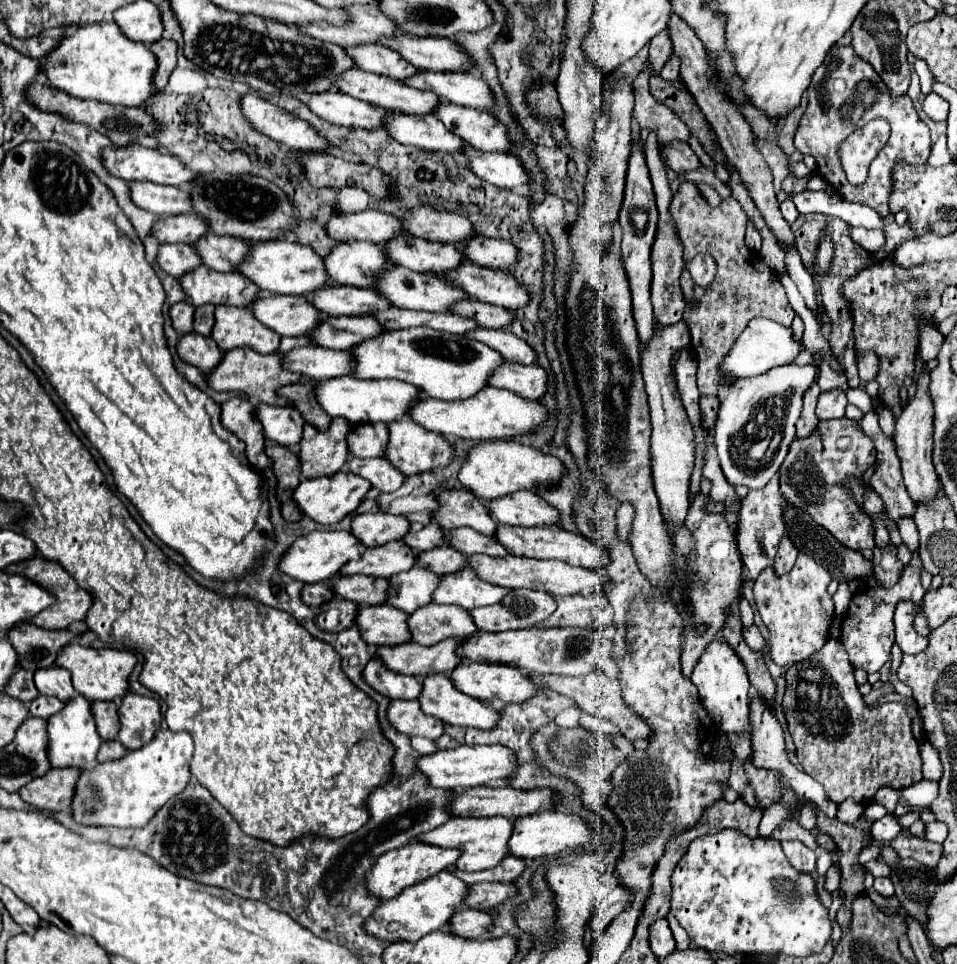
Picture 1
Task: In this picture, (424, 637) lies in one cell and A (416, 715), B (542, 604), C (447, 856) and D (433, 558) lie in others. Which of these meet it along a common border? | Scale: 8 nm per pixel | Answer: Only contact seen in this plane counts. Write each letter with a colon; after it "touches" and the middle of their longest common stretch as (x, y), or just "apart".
A: apart
B: touches (473, 619)
C: apart
D: apart

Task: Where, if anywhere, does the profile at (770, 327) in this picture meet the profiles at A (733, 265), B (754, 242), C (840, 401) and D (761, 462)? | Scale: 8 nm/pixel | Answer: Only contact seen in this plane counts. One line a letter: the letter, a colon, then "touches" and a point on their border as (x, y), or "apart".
A: touches (740, 334)
B: apart
C: apart
D: touches (764, 372)

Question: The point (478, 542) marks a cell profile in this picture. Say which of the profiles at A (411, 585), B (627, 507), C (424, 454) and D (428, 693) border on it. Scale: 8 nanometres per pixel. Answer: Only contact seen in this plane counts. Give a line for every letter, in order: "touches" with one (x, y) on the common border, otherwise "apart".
A: apart
B: apart
C: apart
D: apart

